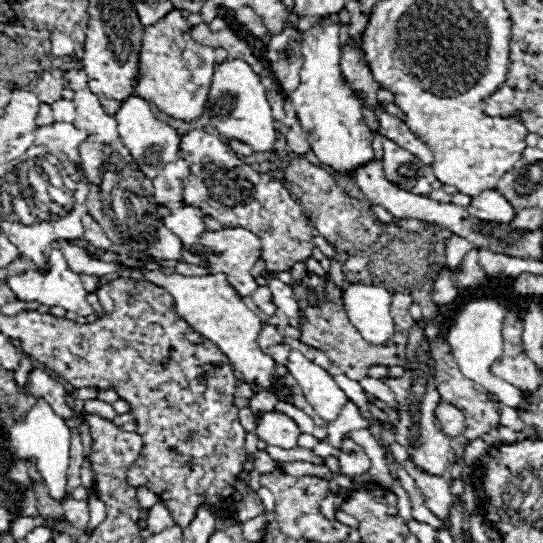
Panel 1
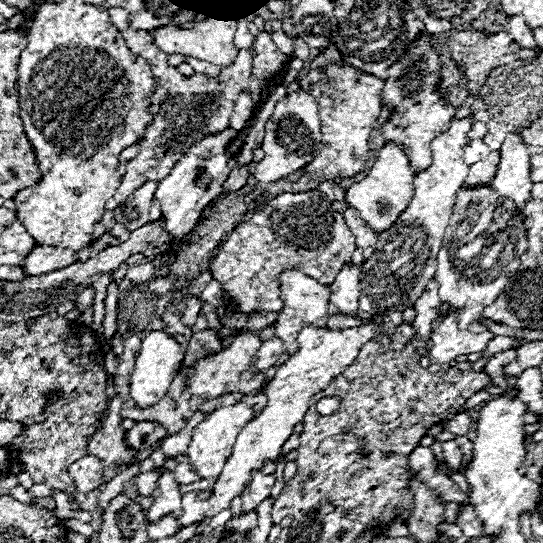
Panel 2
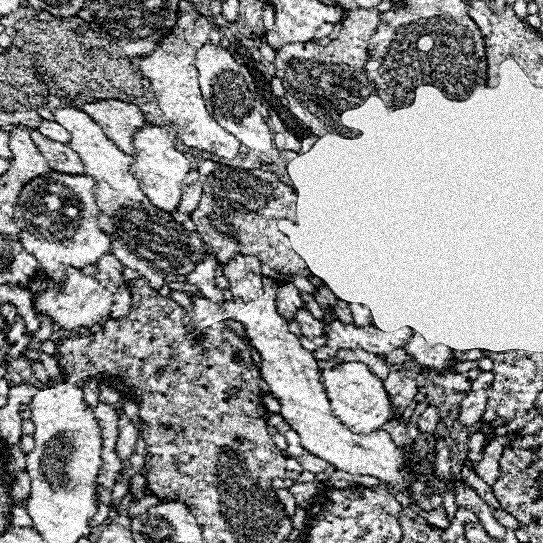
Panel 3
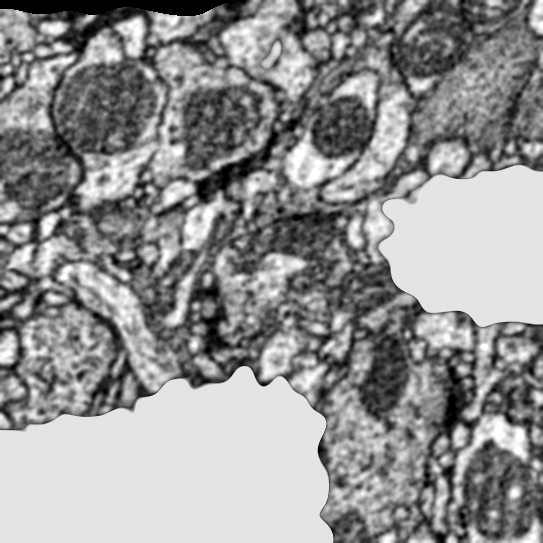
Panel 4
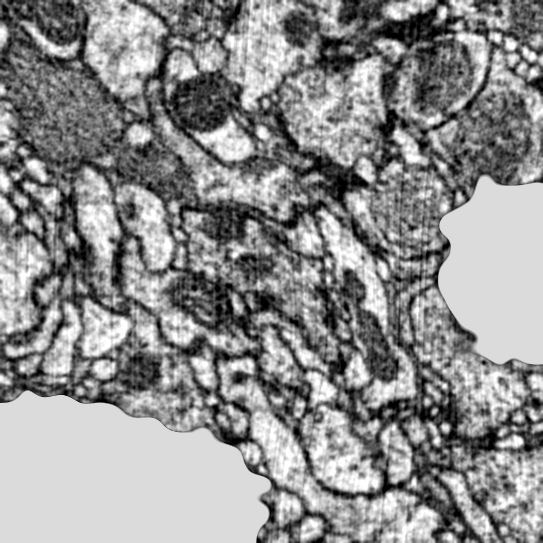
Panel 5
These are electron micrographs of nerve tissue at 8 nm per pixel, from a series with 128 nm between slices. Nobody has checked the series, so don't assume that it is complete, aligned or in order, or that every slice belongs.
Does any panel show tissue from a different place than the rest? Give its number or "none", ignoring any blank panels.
none

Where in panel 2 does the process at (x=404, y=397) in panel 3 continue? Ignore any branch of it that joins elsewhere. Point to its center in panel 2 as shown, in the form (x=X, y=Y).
(x=181, y=467)

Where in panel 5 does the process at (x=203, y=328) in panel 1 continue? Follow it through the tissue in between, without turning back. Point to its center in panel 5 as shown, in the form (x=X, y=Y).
(x=394, y=522)

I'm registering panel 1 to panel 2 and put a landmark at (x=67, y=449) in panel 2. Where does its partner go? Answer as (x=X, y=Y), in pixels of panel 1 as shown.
(x=471, y=398)

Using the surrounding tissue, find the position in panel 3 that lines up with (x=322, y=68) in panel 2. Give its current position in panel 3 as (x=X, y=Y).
(x=191, y=28)

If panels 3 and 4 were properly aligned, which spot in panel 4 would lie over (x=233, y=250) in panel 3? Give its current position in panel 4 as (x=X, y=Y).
(x=312, y=291)

